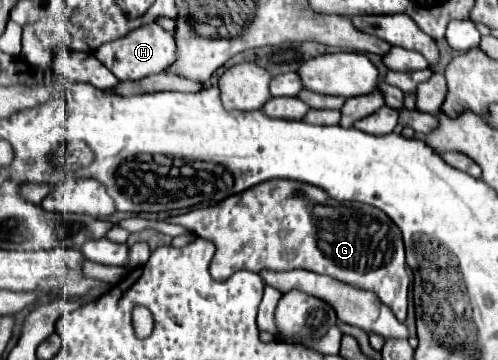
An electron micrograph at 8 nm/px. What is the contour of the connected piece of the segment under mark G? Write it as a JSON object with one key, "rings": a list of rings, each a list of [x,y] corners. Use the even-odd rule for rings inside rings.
{"rings":[[[273,179],[217,205],[171,217],[169,223],[179,223],[217,247],[209,266],[215,281],[225,281],[243,267],[255,273],[261,269],[307,269],[375,291],[393,315],[405,321],[409,275],[405,271],[403,239],[399,227],[377,207],[329,199],[325,191],[307,187],[307,183]]]}

